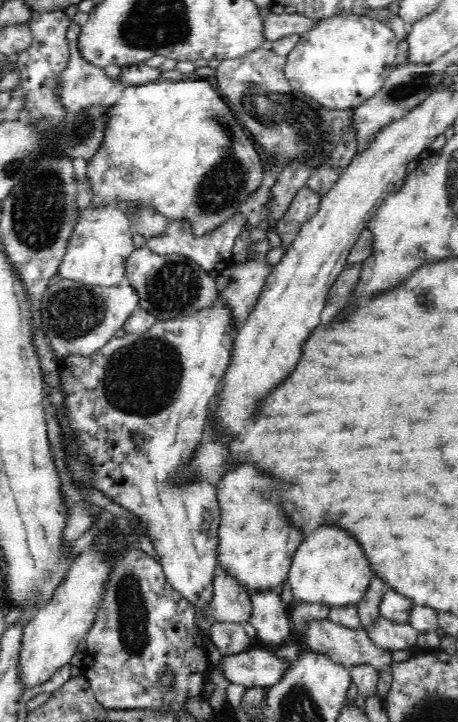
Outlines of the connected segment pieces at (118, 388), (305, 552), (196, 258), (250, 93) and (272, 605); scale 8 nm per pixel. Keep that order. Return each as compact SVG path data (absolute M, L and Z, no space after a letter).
M216 300L210 308L200 310L196 314L190 314L190 316L172 318L172 320L156 320L156 324L140 336L138 334L126 334L124 338L112 338L102 350L94 352L88 358L84 358L80 354L74 354L74 356L66 356L60 362L60 380L62 380L60 390L62 390L62 396L64 396L64 412L66 412L64 418L66 418L66 424L70 426L70 430L72 430L70 438L74 438L74 444L76 444L76 458L84 458L84 462L86 462L84 470L90 474L92 488L102 492L104 496L110 496L112 502L116 502L124 510L140 516L150 526L148 538L154 544L156 552L160 554L160 566L164 568L164 576L168 578L168 582L172 584L172 588L176 592L180 592L190 604L198 602L202 610L214 598L214 570L218 570L218 544L220 544L218 532L220 532L222 514L218 512L220 508L218 508L218 502L216 502L216 490L214 490L212 484L208 484L208 480L202 480L202 482L196 482L196 484L184 484L180 488L174 486L174 480L178 476L180 478L188 476L190 456L194 454L196 444L202 442L202 434L204 434L204 428L206 428L208 416L210 416L208 410L212 408L212 400L214 400L216 392L220 390L220 380L226 374L226 368L230 364L230 354L232 354L236 336L238 336L238 328L236 328L234 316L230 314L230 308L222 300Z
M320 526L314 534L304 536L292 558L288 582L294 592L294 602L322 602L332 608L358 604L370 588L372 572L368 568L370 562L364 550L346 530L340 526Z
M236 212L222 226L218 226L216 230L212 230L210 234L204 234L204 236L194 236L188 222L184 222L184 224L182 222L172 222L168 226L166 234L162 234L158 238L150 238L146 246L154 254L160 254L160 256L164 256L164 254L182 254L182 256L190 258L192 262L200 264L202 270L206 270L210 276L218 278L226 268L232 268L236 264L234 258L232 258L232 248L238 242L236 238L242 236L244 232L250 232L250 230L252 230L252 222L248 222L248 216L244 216L242 212Z
M260 48L242 60L226 60L214 72L218 82L216 90L226 98L226 104L238 122L242 122L244 130L252 134L254 142L262 144L264 154L276 156L278 168L284 170L294 162L302 166L316 162L312 168L314 176L320 166L330 166L334 150L340 146L344 134L354 126L354 112L326 110L310 96L292 90L286 78L286 64L288 58L274 56L268 48Z
M256 590L250 592L252 614L246 624L258 632L258 640L264 644L274 644L276 650L290 636L290 608L280 598L276 590Z

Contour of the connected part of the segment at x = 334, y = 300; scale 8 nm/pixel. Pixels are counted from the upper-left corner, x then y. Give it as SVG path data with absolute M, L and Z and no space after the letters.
M362 264L346 266L346 270L332 284L332 288L328 292L328 300L326 300L328 304L324 306L324 312L322 312L322 322L330 322L330 318L334 318L334 314L340 310L342 302L350 296L350 292L354 292L354 288L360 280L360 268L362 268Z

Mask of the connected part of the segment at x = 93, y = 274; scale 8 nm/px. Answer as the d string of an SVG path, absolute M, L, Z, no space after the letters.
M112 202L110 206L98 208L96 212L88 210L82 214L80 222L74 228L74 234L70 236L68 252L64 256L64 262L60 264L60 276L62 280L72 282L84 282L88 286L120 286L126 278L126 264L132 256L134 242L130 234L130 218L128 214L118 208L118 202Z

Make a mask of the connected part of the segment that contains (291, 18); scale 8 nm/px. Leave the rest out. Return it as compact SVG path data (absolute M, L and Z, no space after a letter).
M270 14L266 18L266 40L268 44L272 44L274 40L280 40L284 36L290 34L306 34L310 30L314 30L318 24L322 24L324 20L314 20L302 14Z

